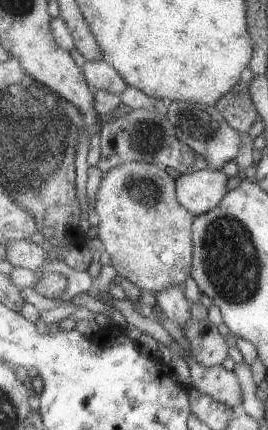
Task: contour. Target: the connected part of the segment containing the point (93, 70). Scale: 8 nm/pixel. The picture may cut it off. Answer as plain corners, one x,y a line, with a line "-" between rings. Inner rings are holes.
106,60
103,62
86,61
84,69
88,81
97,90
107,90
107,92
121,95
129,88
128,82
121,76
121,73

